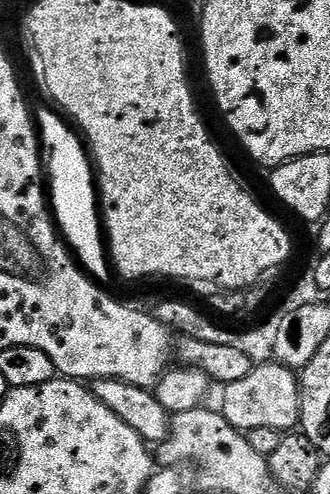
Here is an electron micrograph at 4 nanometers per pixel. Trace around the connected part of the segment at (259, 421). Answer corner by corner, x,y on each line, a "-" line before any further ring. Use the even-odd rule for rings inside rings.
267,361
253,366
242,381
234,381
223,388
224,407
222,414
230,425
234,425
242,432
250,429
278,429
281,433
288,433
300,421
300,380
297,372
290,367
284,367
275,361

